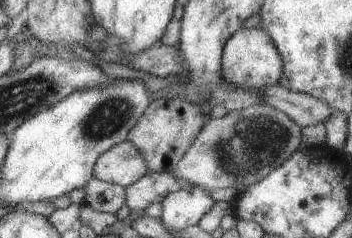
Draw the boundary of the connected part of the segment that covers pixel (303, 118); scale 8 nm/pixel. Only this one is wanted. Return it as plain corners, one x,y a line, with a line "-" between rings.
280,84
262,88
262,104
282,111
301,128
324,123
332,113
332,109
326,106
324,101
302,92
285,89

